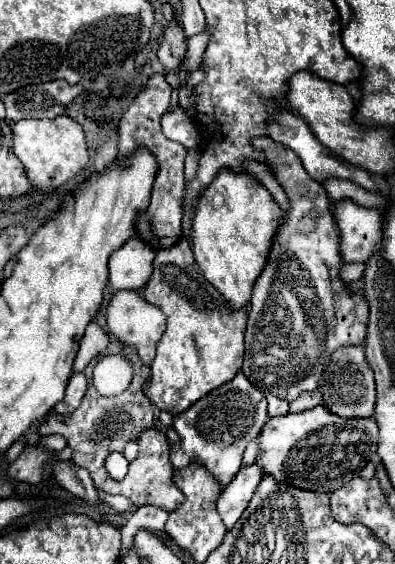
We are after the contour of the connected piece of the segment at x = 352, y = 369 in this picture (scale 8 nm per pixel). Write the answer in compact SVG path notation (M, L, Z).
M363 346L337 348L331 354L319 378L319 390L323 392L323 406L329 412L341 418L371 418L375 410L375 380L373 370L365 360L365 348Z

